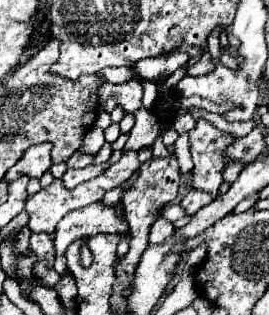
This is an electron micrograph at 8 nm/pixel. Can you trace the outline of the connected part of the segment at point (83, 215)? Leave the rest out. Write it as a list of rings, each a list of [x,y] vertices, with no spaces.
[[[96,201],[84,209],[76,209],[68,213],[56,227],[54,269],[59,274],[65,272],[67,265],[64,251],[78,237],[96,235],[96,233],[118,233],[130,241],[132,235],[128,229],[128,221],[124,221],[122,217],[122,209],[124,209],[122,201],[118,201],[116,205],[104,205],[102,201]]]

